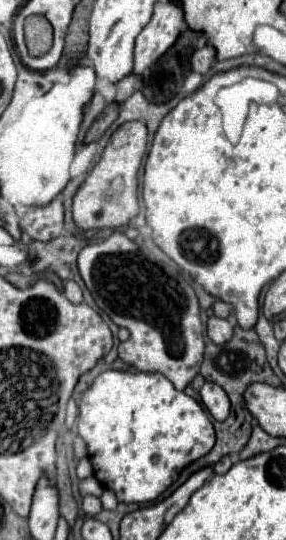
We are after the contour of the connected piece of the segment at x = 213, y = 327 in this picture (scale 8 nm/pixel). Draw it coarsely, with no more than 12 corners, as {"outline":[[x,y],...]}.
{"outline":[[223,318],[207,320],[207,336],[225,344],[233,336],[233,326]]}

